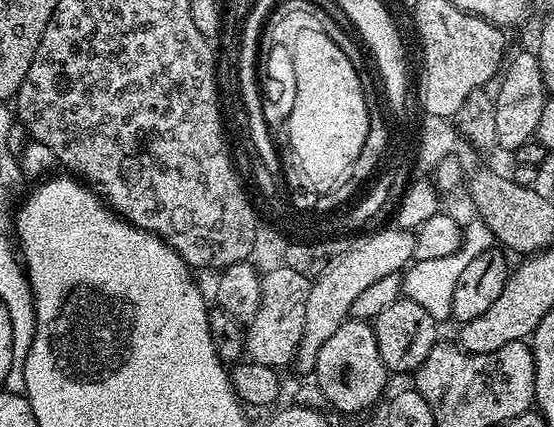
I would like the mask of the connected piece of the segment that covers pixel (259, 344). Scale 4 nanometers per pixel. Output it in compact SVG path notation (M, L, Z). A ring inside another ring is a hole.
M284 265L263 272L258 313L254 313L254 317L246 323L244 345L249 360L275 369L283 369L287 363L293 362L294 352L304 330L304 302L308 296L309 283L307 274L295 272ZM284 279L288 283L284 283Z

